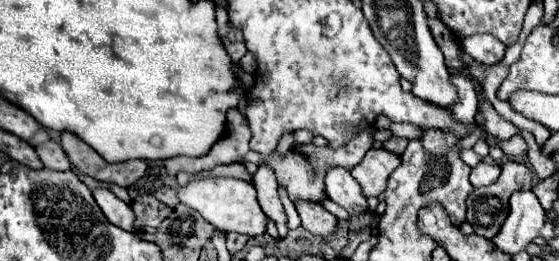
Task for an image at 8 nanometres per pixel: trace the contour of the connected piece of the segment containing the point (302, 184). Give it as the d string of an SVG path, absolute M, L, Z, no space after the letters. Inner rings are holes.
M295 144L285 156L277 150L273 156L261 156L257 152L247 152L241 160L253 162L257 166L265 164L273 168L279 186L283 186L293 204L301 202L321 202L327 198L325 180L313 180L313 144Z

